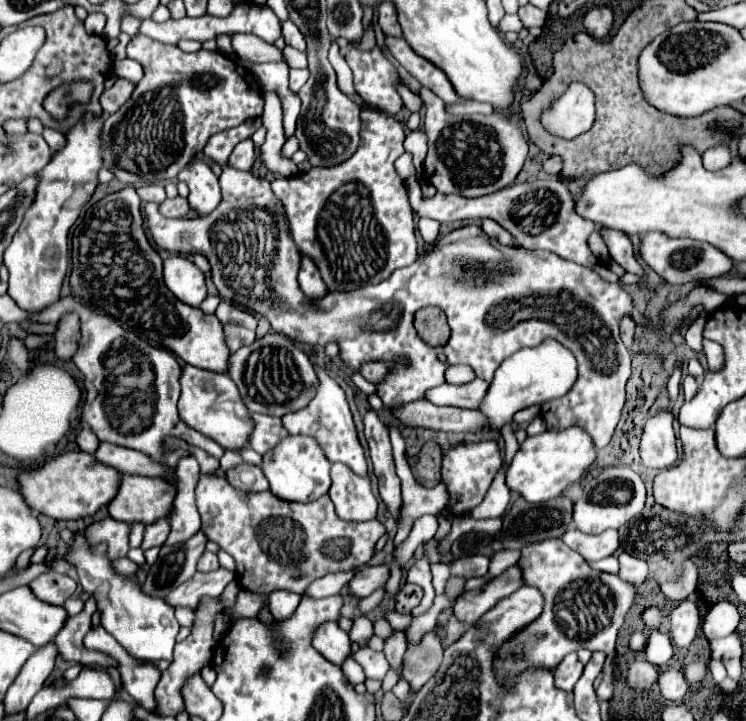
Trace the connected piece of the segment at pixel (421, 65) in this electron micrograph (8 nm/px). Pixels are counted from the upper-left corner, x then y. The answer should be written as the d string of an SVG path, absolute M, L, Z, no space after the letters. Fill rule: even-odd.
M386 37L386 43L388 43L390 53L398 59L398 63L412 77L416 77L424 87L432 89L438 97L442 97L446 103L466 103L466 101L470 101L470 99L454 95L450 79L436 65L430 65L426 59L418 57L404 39L390 39L390 37Z

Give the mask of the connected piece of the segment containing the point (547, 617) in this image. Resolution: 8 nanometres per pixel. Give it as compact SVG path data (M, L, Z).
M546 539L542 543L533 543L522 548L517 565L522 570L524 584L534 586L542 593L544 611L538 617L538 621L528 625L520 635L516 635L512 641L508 641L502 647L502 673L504 675L512 675L526 667L538 667L538 665L554 669L562 661L564 655L582 647L586 647L588 651L596 651L596 649L602 649L606 653L614 651L618 629L622 627L624 615L628 613L636 595L636 589L632 585L624 583L618 575L590 569L590 565L576 551L566 547L562 539Z

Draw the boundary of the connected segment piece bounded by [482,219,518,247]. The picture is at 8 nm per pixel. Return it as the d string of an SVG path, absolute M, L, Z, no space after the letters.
M486 219L484 223L482 223L482 229L490 235L490 237L494 237L498 243L502 243L502 245L510 245L510 247L518 247L516 243L514 243L514 239L510 237L510 233L506 233L500 225L496 225L494 221L490 221L490 219Z

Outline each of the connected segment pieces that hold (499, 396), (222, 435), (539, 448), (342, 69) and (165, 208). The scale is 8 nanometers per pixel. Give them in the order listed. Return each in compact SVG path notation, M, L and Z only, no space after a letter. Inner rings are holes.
M548 339L538 347L520 349L518 353L514 353L506 361L502 361L502 365L496 369L494 383L490 383L486 397L482 399L482 405L480 405L480 413L486 417L486 425L476 429L474 433L476 435L498 433L504 425L512 423L516 411L566 395L570 391L570 387L574 385L576 377L578 377L576 359L558 341Z
M184 365L180 375L180 387L182 393L178 401L178 411L180 411L180 419L186 425L190 425L200 433L206 433L224 449L242 449L248 445L252 419L248 417L248 409L238 395L238 387L234 385L234 381L230 381L228 375Z
M580 427L562 431L544 431L540 435L526 437L526 441L520 445L520 449L514 455L514 461L508 467L506 485L510 491L518 493L530 503L550 501L562 495L562 491L568 485L578 481L582 473L594 463L594 459L596 449L592 445L592 439Z
M332 39L332 45L330 45L330 53L328 53L328 59L330 59L332 67L336 69L336 75L338 75L338 87L340 87L340 89L342 89L346 95L352 95L352 93L354 93L352 71L350 71L350 67L348 67L348 63L344 61L344 57L340 57L336 39Z
M174 197L174 199L164 199L160 203L160 213L164 217L186 217L190 211L190 203L184 197Z

